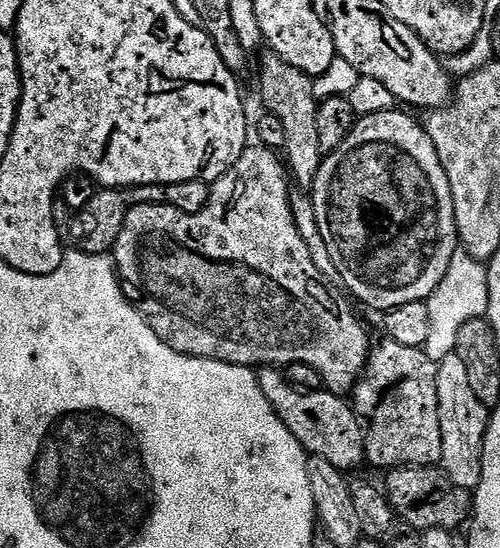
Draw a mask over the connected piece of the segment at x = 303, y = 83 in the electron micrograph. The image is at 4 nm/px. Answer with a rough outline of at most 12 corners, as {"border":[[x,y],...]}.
{"border":[[260,56],[263,109],[282,120],[291,181],[311,191],[318,144],[313,75]]}

